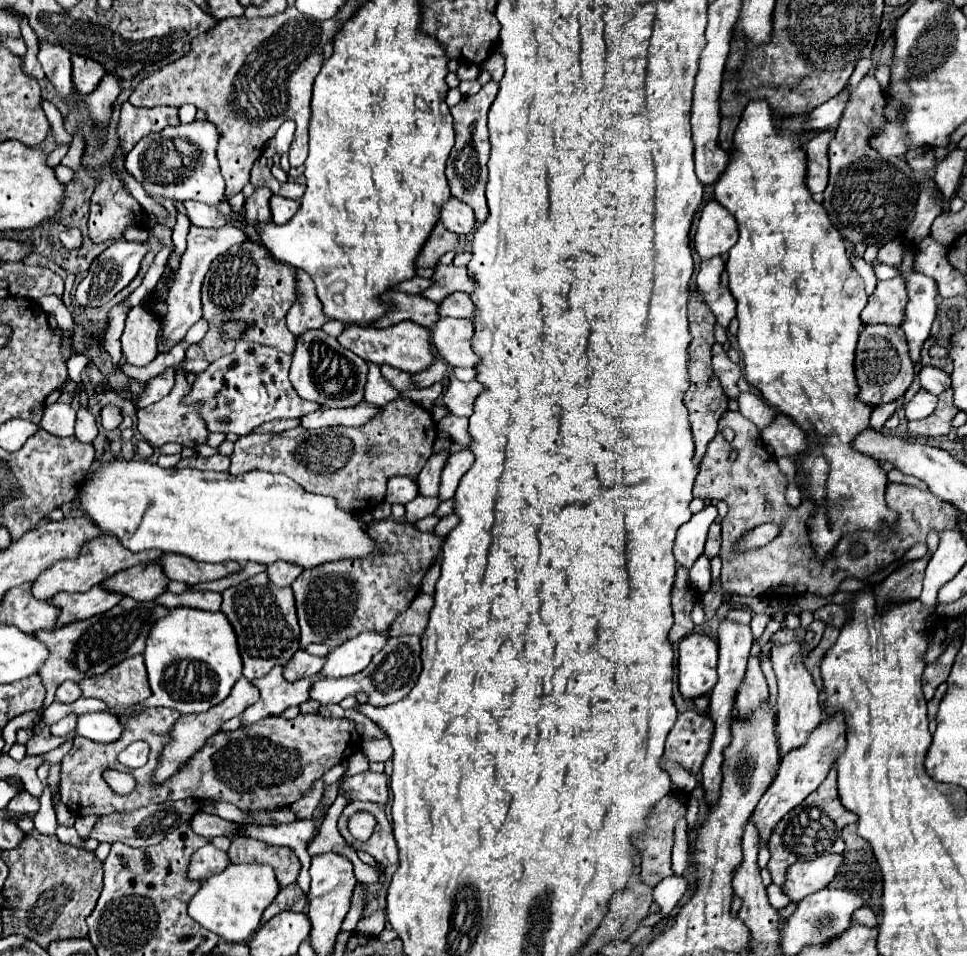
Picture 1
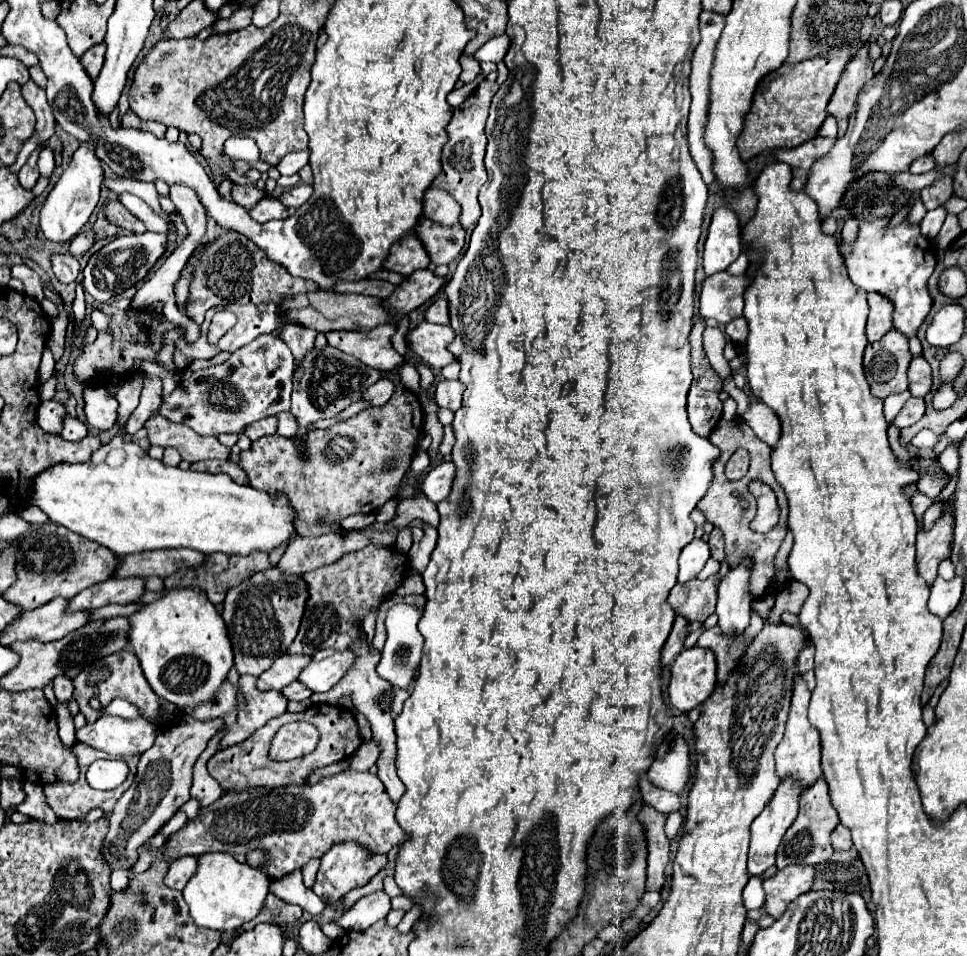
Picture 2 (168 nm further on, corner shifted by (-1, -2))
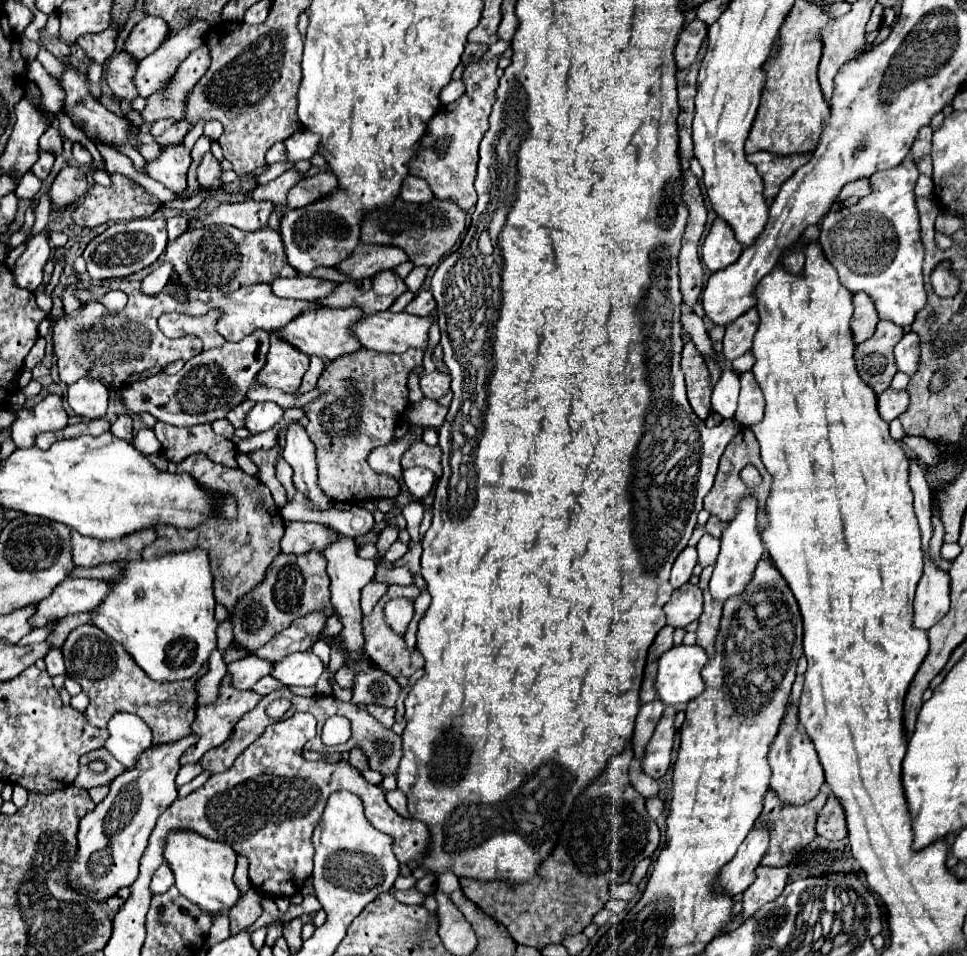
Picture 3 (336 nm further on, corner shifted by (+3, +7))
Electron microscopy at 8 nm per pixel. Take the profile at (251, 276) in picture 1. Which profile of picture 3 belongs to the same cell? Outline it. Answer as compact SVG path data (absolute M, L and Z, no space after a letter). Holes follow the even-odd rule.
M212 226L188 230L174 242L168 242L164 258L172 262L180 276L180 282L198 290L234 292L238 286L250 286L258 282L270 284L280 276L296 276L298 272L288 264L284 242L272 228L244 232L232 226Z

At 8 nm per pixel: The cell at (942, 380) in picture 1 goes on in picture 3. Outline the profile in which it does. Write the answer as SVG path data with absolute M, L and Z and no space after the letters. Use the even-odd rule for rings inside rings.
M916 332L902 336L902 340L894 348L894 356L898 370L912 376L912 372L916 370L916 360L920 358L920 338L916 336Z

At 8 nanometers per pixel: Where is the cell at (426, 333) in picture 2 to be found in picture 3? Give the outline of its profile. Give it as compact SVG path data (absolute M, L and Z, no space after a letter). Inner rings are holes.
M376 312L370 316L362 316L356 324L352 324L352 336L360 342L362 348L374 350L374 352L386 352L386 354L400 354L408 348L426 348L428 346L428 328L432 318L420 318L420 316L408 316L406 312Z

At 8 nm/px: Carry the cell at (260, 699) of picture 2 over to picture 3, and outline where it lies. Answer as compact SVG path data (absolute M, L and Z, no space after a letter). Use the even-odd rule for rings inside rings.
M228 676L222 678L218 692L220 694L218 694L218 700L214 704L202 704L202 706L196 708L196 718L194 718L194 722L192 722L190 728L192 728L192 734L198 736L198 742L182 754L182 758L180 758L182 764L194 764L194 762L198 762L204 752L208 752L210 748L220 746L224 740L228 740L228 736L232 734L232 726L248 710L252 710L258 704L258 700L262 698L262 696L256 696L252 690L234 690L232 684L230 684L230 680L228 680Z

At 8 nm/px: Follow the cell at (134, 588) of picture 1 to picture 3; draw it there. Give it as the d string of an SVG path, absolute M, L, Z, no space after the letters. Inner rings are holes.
M66 578L48 598L36 604L36 612L30 620L32 628L42 628L74 612L90 612L108 594L108 582Z

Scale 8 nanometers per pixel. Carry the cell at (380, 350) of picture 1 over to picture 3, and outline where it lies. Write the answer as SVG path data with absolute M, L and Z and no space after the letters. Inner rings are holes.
M314 308L314 310L304 310L302 314L298 314L294 320L290 320L284 328L278 330L278 336L292 344L296 350L304 352L306 356L320 356L320 358L328 358L328 360L336 360L342 354L348 352L356 352L360 350L360 344L356 342L356 338L350 336L350 326L360 320L360 308Z

